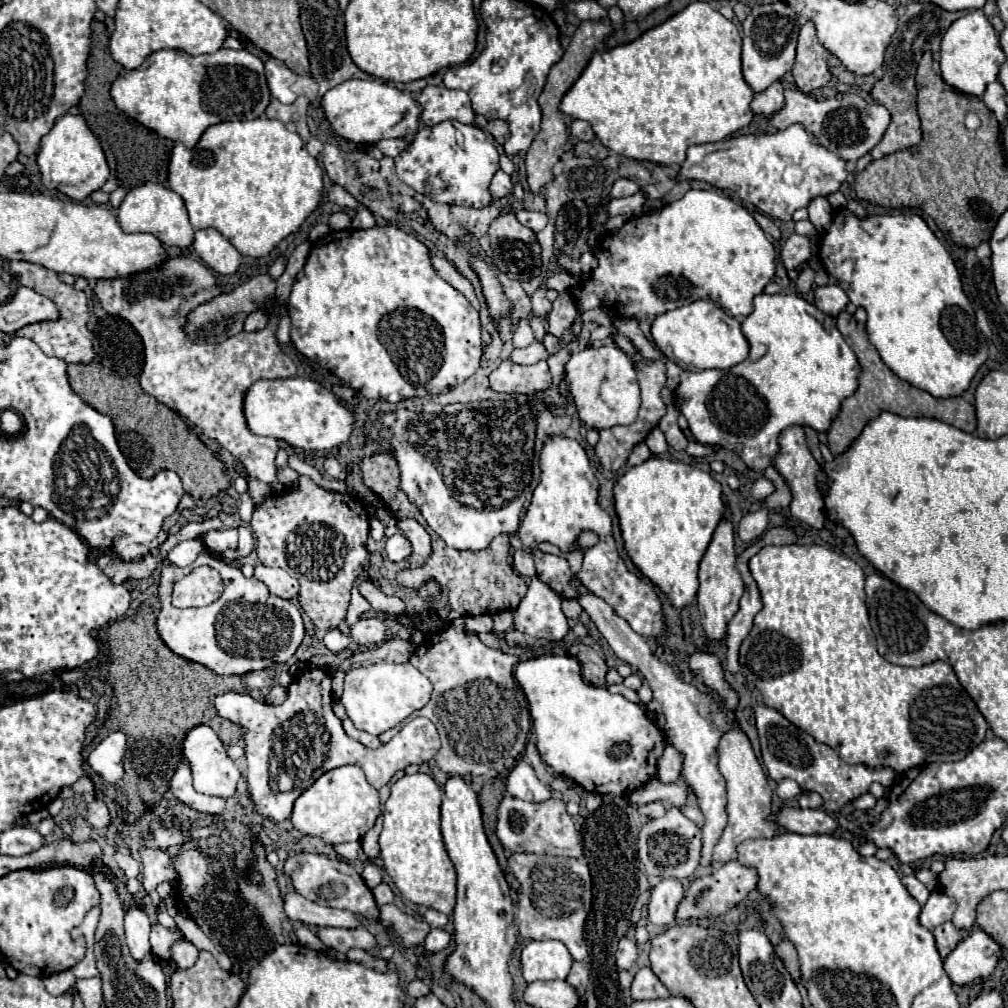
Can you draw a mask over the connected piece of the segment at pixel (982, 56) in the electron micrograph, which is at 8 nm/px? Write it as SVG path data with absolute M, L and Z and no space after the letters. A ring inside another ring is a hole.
M982 9L970 11L958 17L944 33L940 43L940 71L942 79L956 91L982 97L988 83L998 79L1000 65L1004 63L1004 51L998 41L998 33L986 19Z

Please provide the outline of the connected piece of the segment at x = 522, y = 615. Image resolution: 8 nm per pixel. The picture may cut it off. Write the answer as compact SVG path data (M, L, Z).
M538 577L528 585L526 597L512 611L514 627L532 637L560 641L568 633L568 619L560 607L562 599Z

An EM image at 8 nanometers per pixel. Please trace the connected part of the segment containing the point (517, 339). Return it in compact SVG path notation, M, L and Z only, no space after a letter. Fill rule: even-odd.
M516 321L512 325L512 329L514 329L512 343L524 343L524 347L526 347L526 345L530 345L534 341L534 333L532 333L528 321Z

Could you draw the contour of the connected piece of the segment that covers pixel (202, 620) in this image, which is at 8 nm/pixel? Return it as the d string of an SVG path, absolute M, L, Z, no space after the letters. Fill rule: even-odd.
M202 553L192 565L180 569L176 565L162 565L158 595L162 609L156 621L160 639L180 657L212 669L216 675L246 675L250 671L266 669L288 661L304 639L304 623L300 611L286 599L272 595L256 577L246 579L238 567L226 565L222 559ZM208 565L224 579L224 593L208 607L176 609L170 603L172 587L196 567Z

